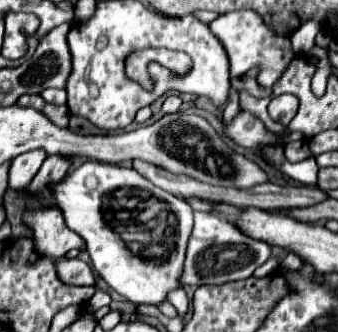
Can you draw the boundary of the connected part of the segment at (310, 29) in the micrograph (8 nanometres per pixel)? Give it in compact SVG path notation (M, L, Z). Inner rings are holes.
M306 22L304 28L298 30L296 40L292 38L292 46L296 48L296 54L308 54L308 52L312 50L314 38L316 38L316 34L318 34L320 28L322 28L322 26L316 24L316 22Z

